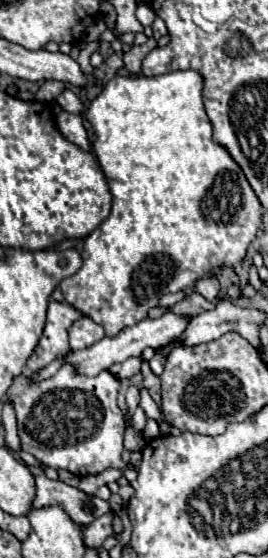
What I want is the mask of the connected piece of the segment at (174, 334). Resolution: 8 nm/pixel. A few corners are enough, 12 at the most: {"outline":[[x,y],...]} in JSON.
{"outline":[[165,313],[69,351],[79,375],[103,369],[145,347],[161,349],[183,335],[191,317]]}

